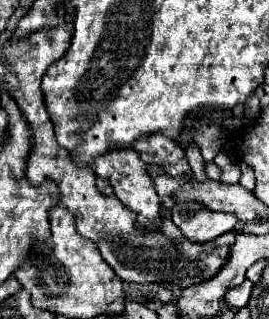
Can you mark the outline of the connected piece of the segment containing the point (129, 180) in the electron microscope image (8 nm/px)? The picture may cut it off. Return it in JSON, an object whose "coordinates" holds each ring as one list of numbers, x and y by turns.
{"coordinates":[[122,148,122,150,108,150,102,156,98,156,92,164,92,170,98,178,106,178,114,190,114,196,118,200,134,210,138,214,138,224,144,228,152,228,160,232,160,198,154,190,154,184,150,176,146,174,146,164,138,158,138,152,134,148]]}

